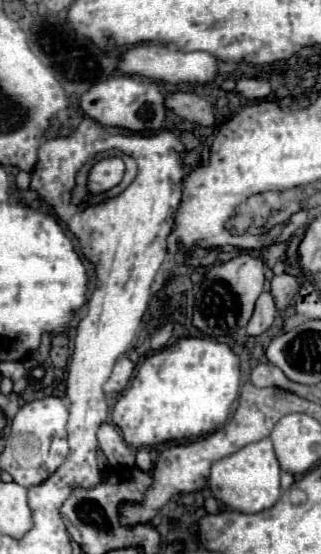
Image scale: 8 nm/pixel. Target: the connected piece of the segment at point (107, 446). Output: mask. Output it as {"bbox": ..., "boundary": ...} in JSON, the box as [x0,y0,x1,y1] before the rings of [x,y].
{"bbox":[97,423,135,467],"boundary":[[[103,423],[97,431],[97,439],[99,439],[99,449],[103,451],[111,467],[133,467],[135,465],[135,455],[131,453],[131,447],[127,447],[127,443],[123,441],[123,437],[113,425]]]}

